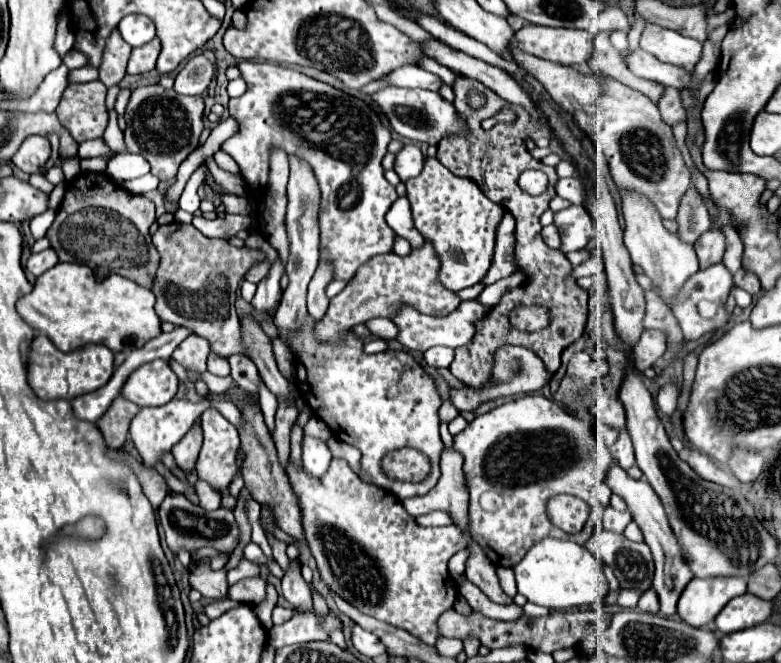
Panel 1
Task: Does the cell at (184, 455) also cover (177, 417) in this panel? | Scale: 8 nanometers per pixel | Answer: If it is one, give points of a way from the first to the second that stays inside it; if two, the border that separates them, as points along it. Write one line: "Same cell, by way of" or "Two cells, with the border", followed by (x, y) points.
Two cells, with the border (171, 451), (172, 446), (179, 442), (182, 436), (196, 422)

